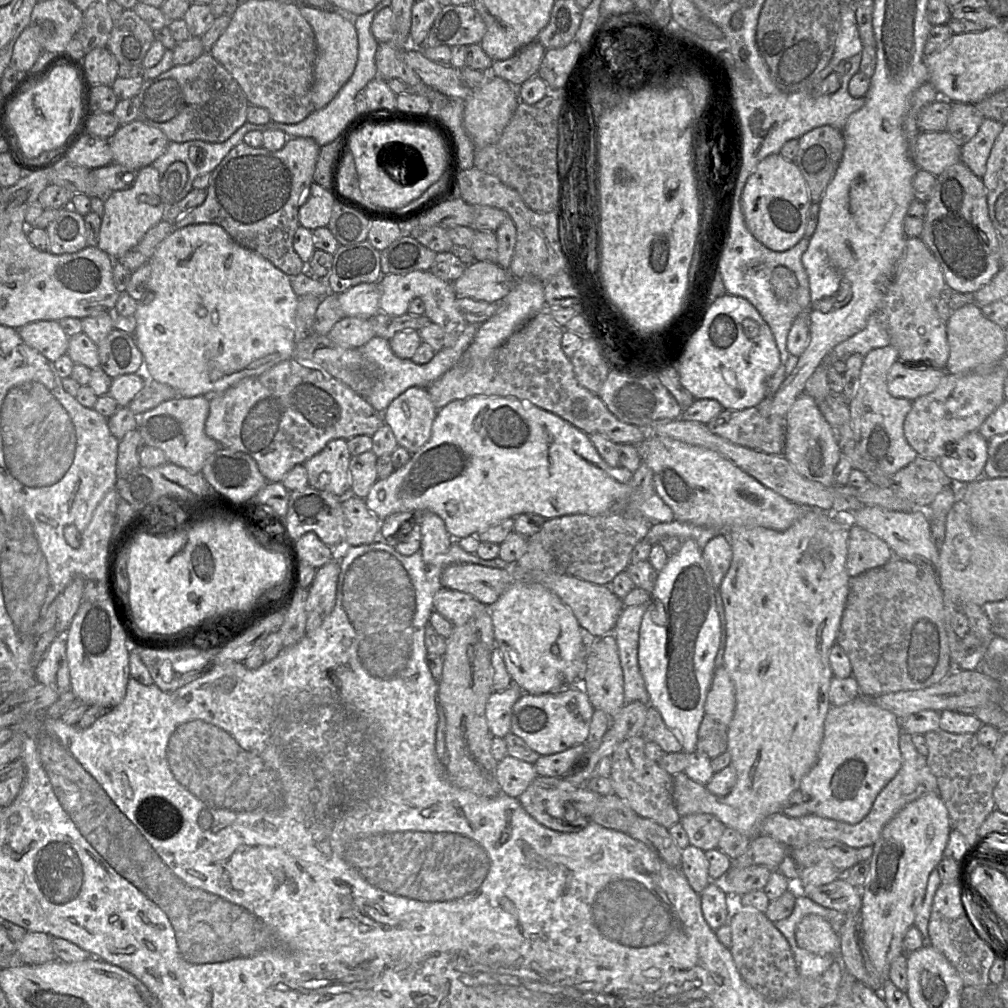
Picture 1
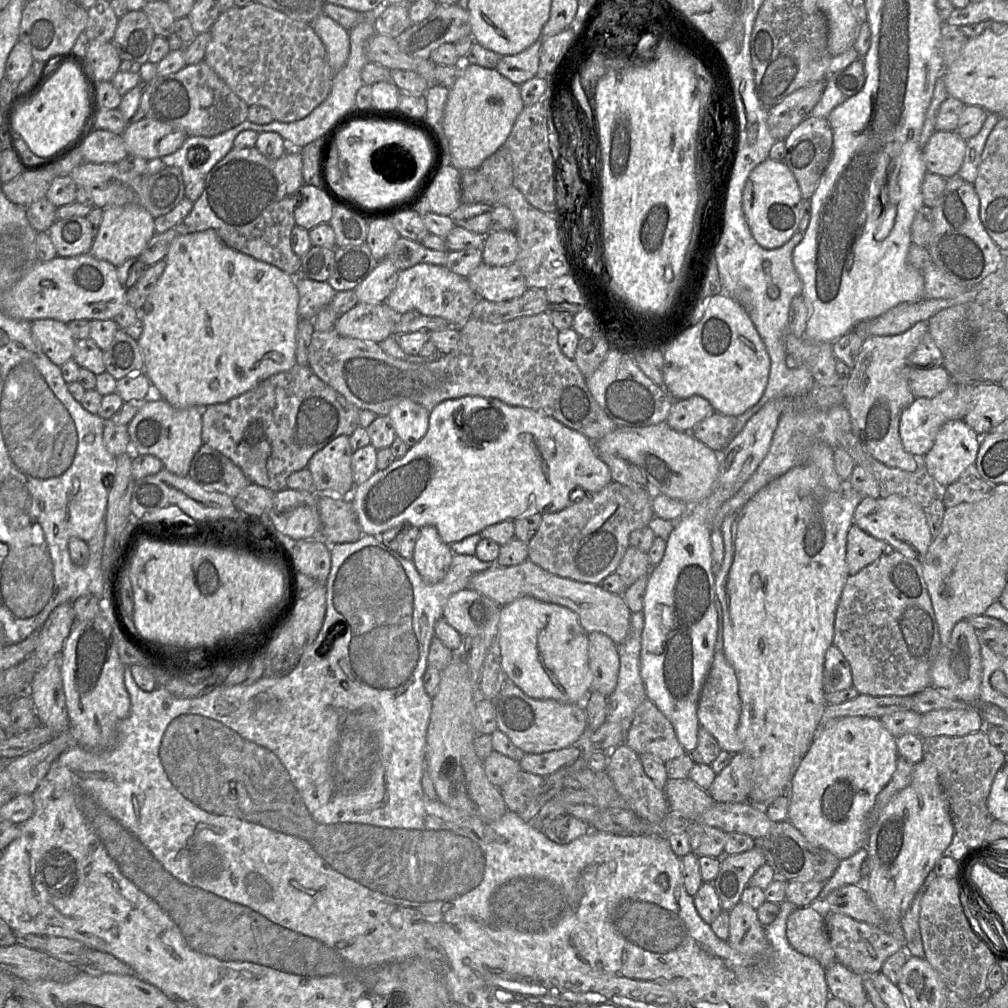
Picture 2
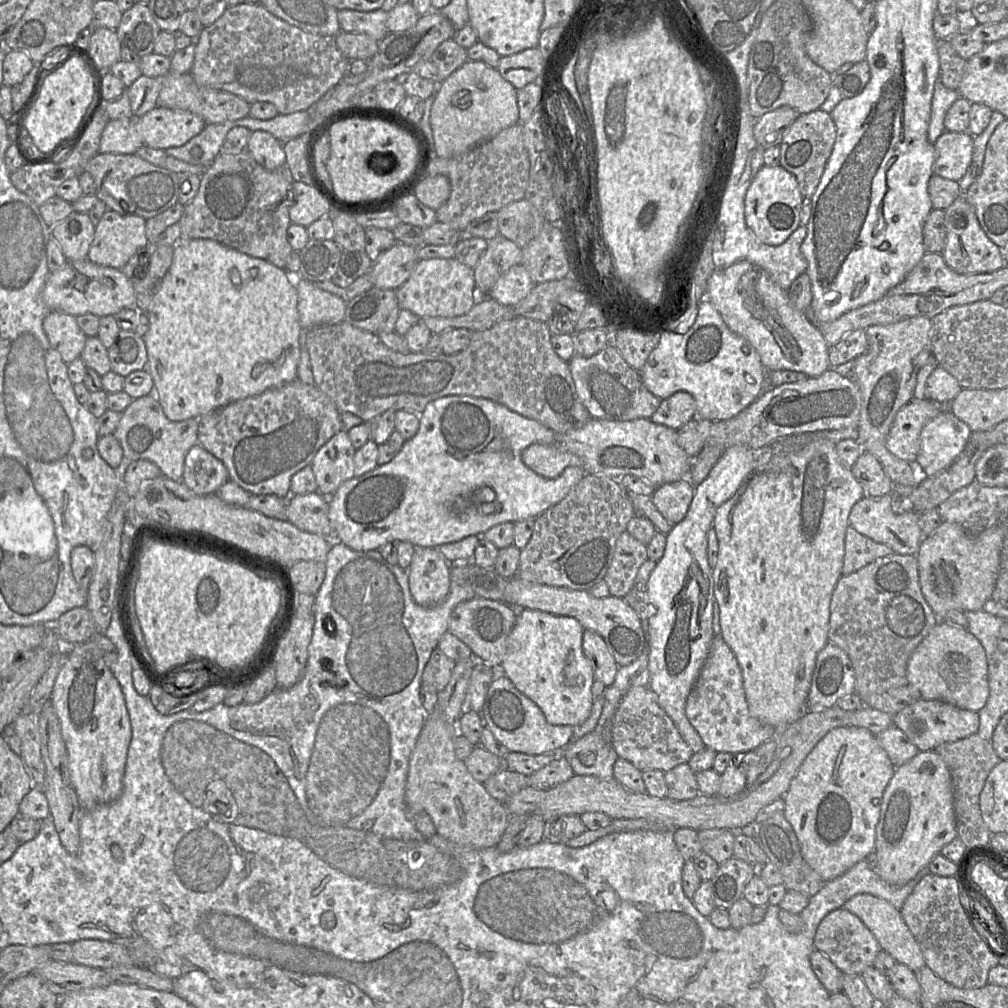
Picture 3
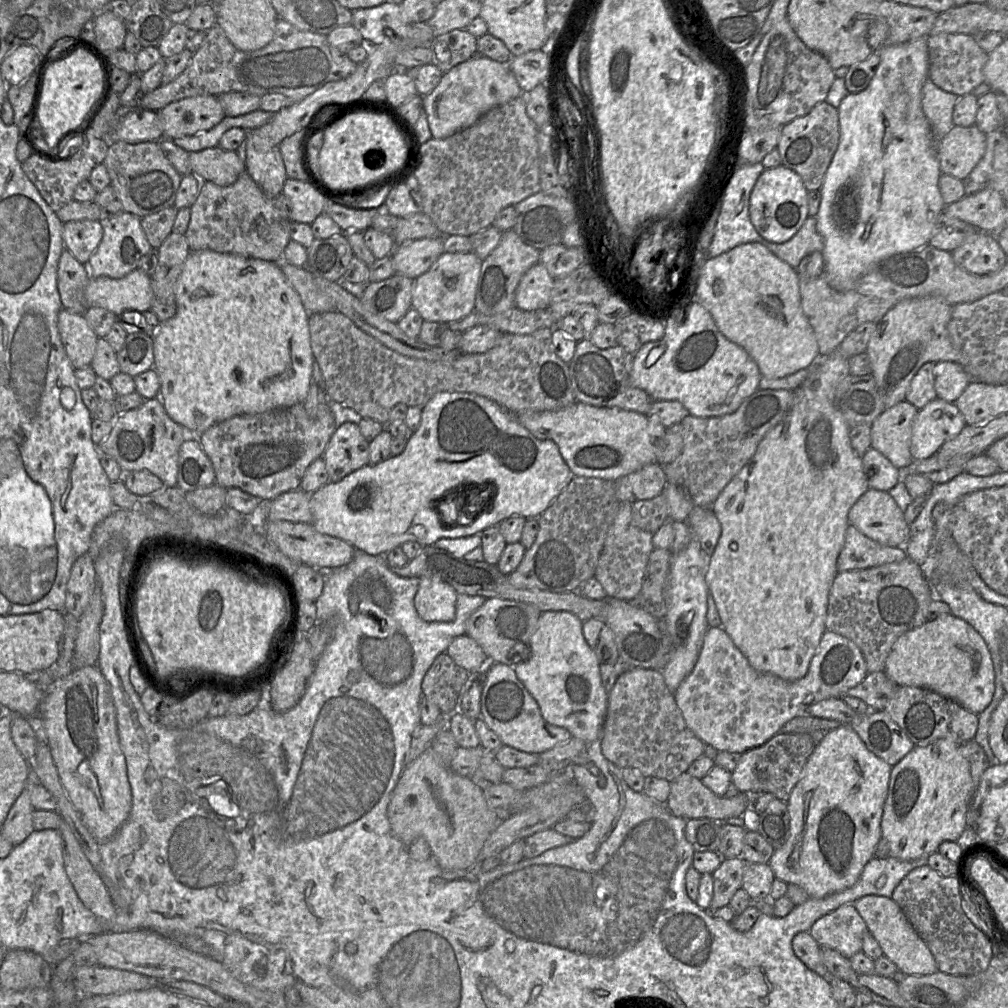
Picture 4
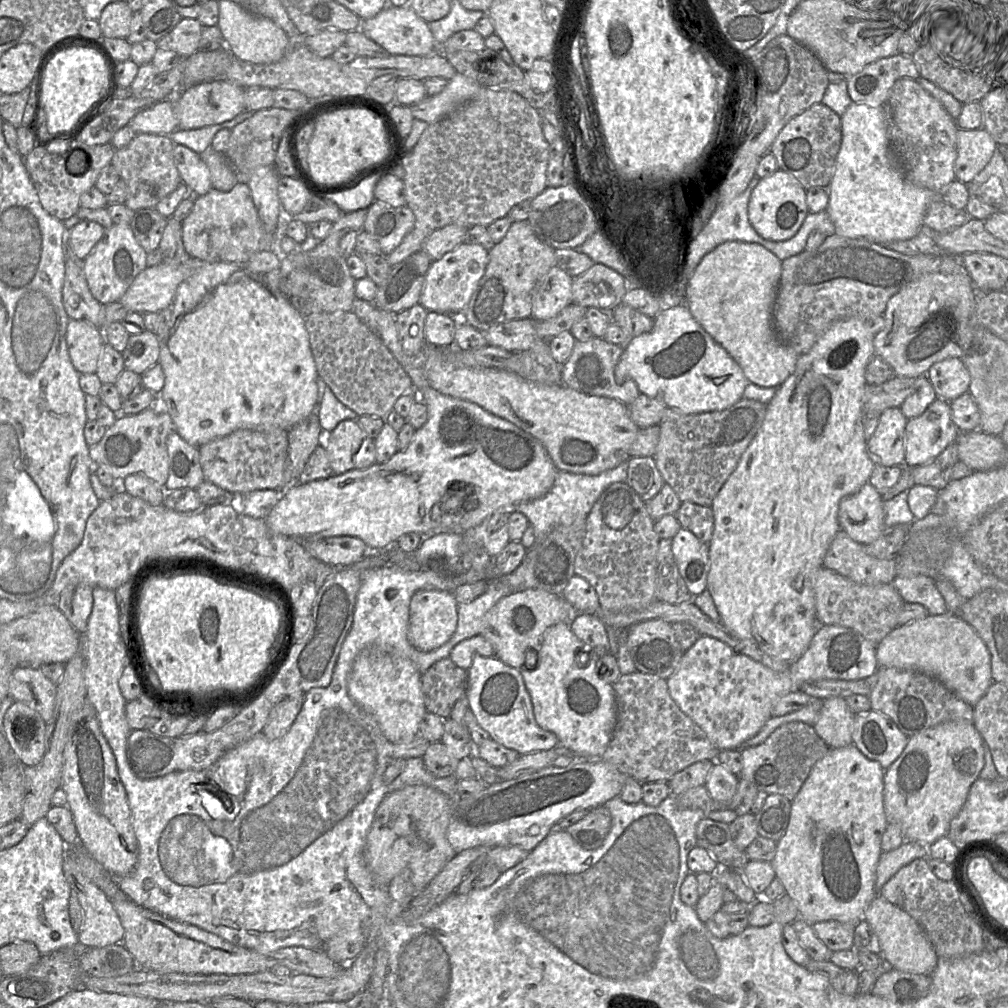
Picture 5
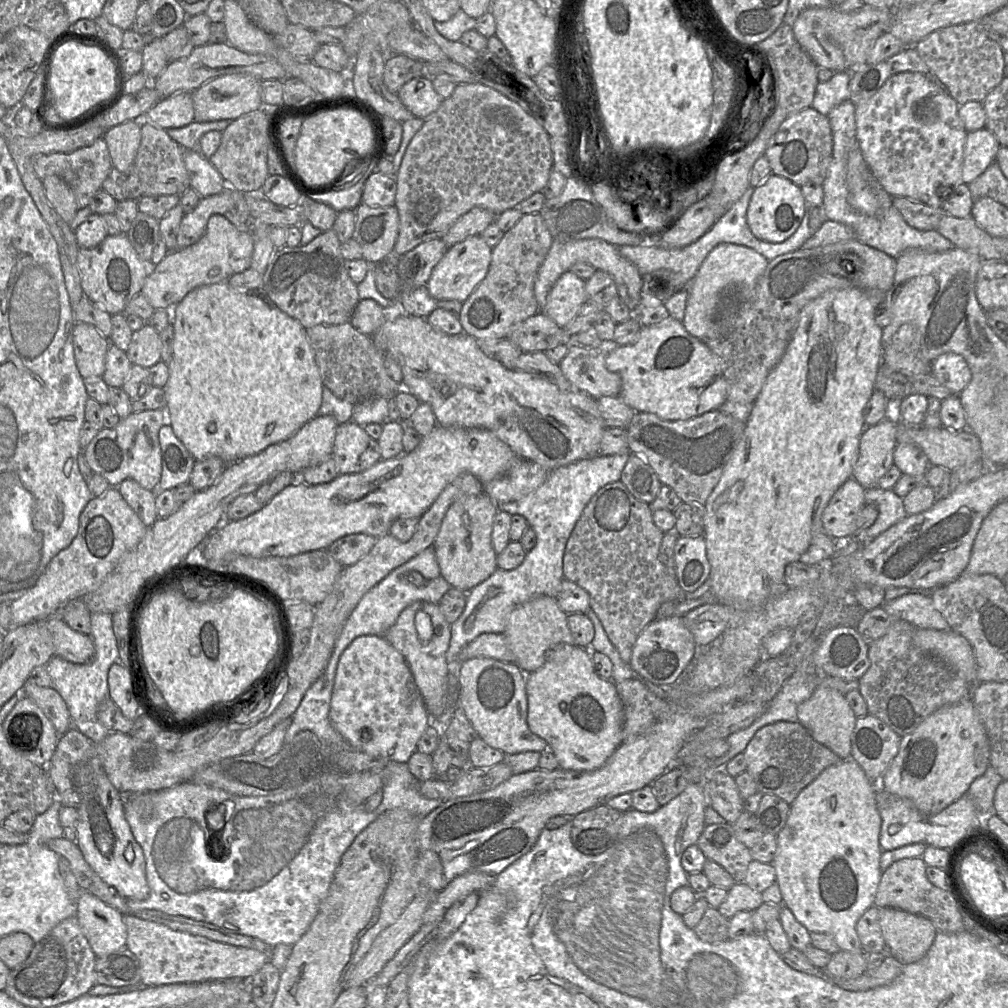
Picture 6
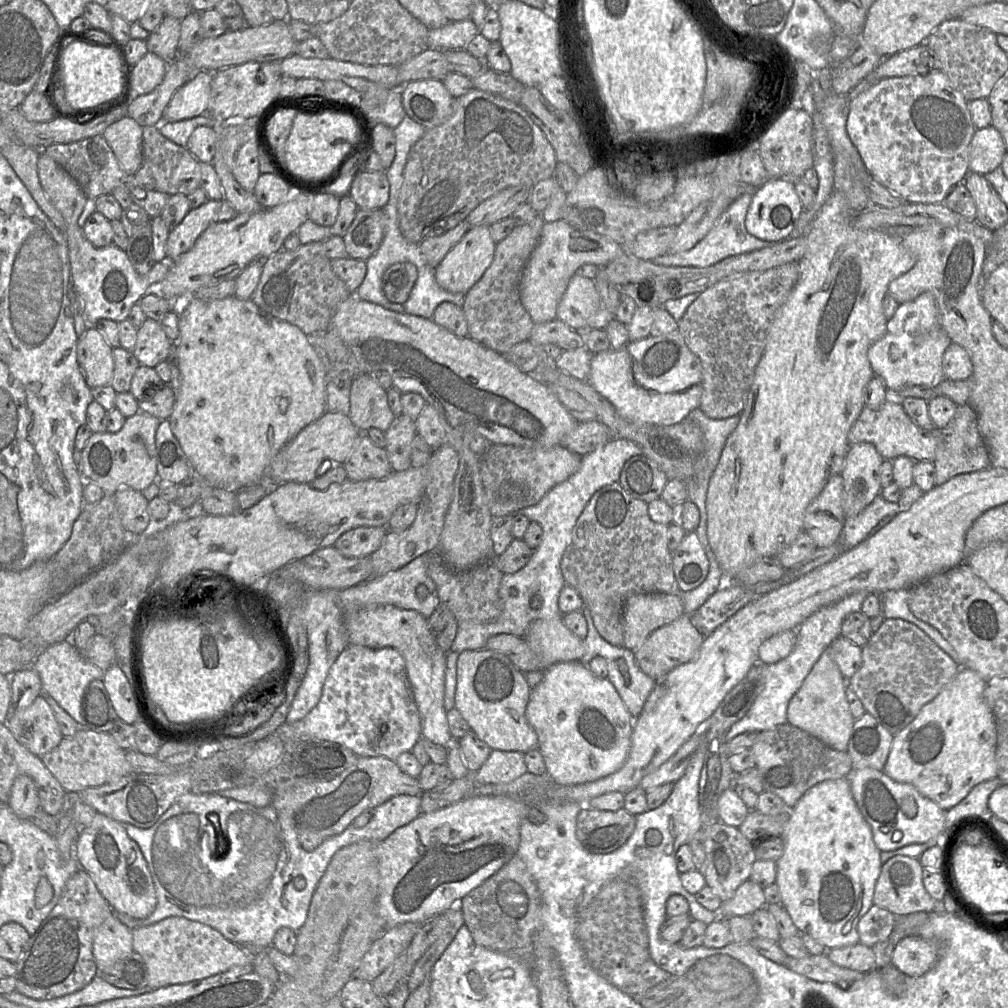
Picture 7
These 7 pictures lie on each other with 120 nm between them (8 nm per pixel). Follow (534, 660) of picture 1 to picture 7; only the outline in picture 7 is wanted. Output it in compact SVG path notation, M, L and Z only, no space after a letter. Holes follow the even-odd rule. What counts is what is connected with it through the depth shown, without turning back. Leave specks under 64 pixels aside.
M580 661L560 662L543 670L542 681L531 689L526 708L529 725L538 736L546 775L554 784L569 786L592 782L616 772L626 761L634 727L634 720L613 684L607 678L595 676Z

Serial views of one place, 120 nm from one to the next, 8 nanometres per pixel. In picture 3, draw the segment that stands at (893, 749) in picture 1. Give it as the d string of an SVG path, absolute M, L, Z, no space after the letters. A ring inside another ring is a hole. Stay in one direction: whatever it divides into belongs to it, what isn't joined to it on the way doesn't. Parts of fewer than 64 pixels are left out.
M851 725L830 730L801 764L783 797L783 813L800 843L803 858L824 882L841 876L875 850L882 797L895 770L877 736L867 728Z

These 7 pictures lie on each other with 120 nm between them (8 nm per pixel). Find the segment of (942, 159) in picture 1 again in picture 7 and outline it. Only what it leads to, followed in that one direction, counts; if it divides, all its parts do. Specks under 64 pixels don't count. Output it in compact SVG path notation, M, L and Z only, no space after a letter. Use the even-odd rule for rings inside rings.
M991 125L976 129L969 148L969 171L985 175L1002 163L1006 153L1004 140Z

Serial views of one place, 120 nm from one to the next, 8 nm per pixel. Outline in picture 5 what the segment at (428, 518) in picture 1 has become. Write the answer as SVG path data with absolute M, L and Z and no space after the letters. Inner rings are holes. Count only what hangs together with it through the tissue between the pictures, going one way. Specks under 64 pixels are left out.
M420 590L410 601L408 639L418 650L429 652L445 644L458 622L458 603L453 592Z

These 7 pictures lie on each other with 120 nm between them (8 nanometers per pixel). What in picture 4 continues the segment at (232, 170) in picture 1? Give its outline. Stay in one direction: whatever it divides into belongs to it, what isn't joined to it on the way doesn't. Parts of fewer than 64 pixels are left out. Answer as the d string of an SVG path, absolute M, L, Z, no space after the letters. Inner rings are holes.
M245 171L231 185L220 187L209 181L201 181L196 200L190 206L190 220L184 234L189 250L211 250L236 254L270 262L281 262L289 235L290 210L283 193L276 197L266 196L252 177Z

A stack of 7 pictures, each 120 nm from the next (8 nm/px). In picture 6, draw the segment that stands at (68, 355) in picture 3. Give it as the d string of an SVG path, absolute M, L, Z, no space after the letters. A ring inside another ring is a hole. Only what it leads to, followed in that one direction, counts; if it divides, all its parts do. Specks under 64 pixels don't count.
M76 322L73 329L74 357L83 379L101 377L105 370L105 357L110 345L91 324Z

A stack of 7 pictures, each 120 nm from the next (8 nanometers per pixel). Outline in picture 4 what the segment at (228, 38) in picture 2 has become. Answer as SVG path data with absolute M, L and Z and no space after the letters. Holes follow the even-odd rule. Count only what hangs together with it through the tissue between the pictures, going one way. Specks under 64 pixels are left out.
M282 18L277 20L271 42L251 52L236 48L221 26L215 23L207 30L202 45L193 53L189 65L179 76L168 84L141 95L136 107L119 107L114 114L114 128L108 139L112 140L116 125L133 109L159 111L171 102L184 98L199 95L219 96L232 91L258 96L280 93L292 103L297 103L325 84L347 78L356 68L356 63L329 44L327 35L300 30Z

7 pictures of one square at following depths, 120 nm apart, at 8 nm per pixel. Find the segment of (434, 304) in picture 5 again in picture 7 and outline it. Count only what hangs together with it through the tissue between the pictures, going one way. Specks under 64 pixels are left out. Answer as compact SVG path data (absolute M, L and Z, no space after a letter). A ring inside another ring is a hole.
M489 226L470 228L435 268L437 284L448 292L466 294L492 263L495 246Z

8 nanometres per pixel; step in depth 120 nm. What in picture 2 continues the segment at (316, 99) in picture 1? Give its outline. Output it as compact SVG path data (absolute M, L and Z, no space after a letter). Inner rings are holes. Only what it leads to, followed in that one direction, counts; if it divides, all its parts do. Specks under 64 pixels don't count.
M324 13L310 25L324 44L329 65L337 73L344 67L349 57L349 31Z

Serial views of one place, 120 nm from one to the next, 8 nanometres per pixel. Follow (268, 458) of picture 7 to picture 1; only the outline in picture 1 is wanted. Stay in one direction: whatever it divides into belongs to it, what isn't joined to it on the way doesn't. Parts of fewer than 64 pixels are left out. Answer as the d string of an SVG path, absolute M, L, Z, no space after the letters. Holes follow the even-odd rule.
M193 224L187 225L180 229L174 229L173 232L168 235L165 239L163 239L157 248L155 249L152 257L149 260L150 267L151 267L151 275L149 281L147 283L147 289L143 296L143 298L137 302L136 311L133 314L136 318L136 329L133 334L129 334L133 337L138 349L143 355L144 363L147 367L147 370L152 377L153 380L169 385L170 387L174 388L179 397L196 397L196 396L212 396L212 395L219 395L226 391L231 386L237 384L244 378L251 377L251 376L258 376L268 369L272 368L273 366L277 365L280 362L289 360L293 357L294 354L294 335L295 335L295 314L298 305L298 297L295 294L292 286L291 286L291 277L279 270L275 267L269 260L261 256L255 251L242 247L237 242L235 242L231 236L219 225L216 224Z

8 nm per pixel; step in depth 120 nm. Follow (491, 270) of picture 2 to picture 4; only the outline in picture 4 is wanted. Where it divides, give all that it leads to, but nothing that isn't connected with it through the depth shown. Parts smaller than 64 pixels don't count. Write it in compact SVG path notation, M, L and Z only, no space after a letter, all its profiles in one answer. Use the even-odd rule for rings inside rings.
M540 262L533 265L521 278L515 292L515 306L524 311L545 309L549 306L554 279Z

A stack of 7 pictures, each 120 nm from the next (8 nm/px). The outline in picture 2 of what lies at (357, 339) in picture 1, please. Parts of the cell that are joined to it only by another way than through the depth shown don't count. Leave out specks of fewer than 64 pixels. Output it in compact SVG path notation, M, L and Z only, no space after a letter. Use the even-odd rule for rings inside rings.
M358 302L338 317L333 329L344 337L379 343L394 335L396 317L385 303Z

